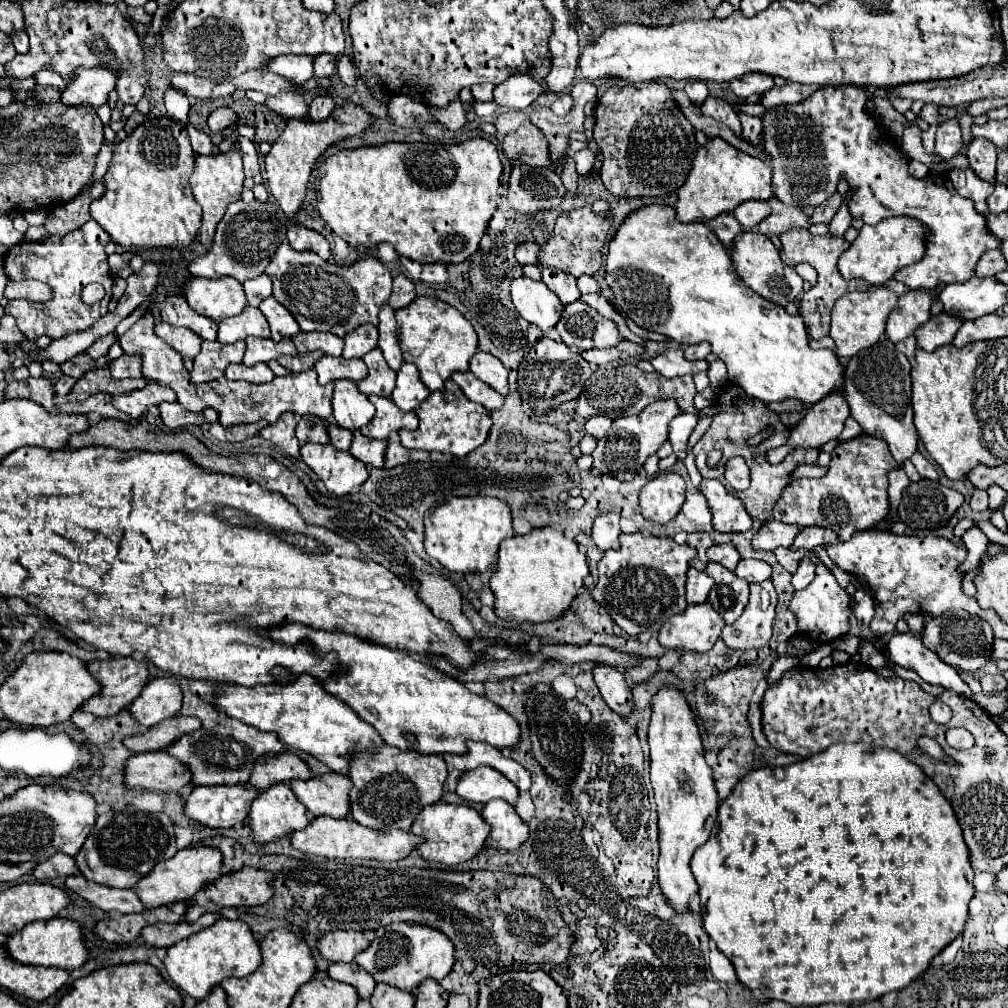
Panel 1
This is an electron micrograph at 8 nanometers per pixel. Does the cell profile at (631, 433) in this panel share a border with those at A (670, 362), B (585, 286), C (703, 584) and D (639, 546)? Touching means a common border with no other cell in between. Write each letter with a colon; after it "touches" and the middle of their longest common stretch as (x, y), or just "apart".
A: apart
B: apart
C: apart
D: apart

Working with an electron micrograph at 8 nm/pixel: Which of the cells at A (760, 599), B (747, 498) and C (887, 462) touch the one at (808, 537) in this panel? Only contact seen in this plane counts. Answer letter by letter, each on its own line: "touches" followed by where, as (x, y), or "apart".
A: apart
B: apart
C: touches (823, 527)

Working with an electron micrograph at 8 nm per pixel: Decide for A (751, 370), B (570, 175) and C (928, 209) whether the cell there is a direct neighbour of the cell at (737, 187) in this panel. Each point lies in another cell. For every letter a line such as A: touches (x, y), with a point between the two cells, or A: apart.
A: touches (685, 222)
B: apart
C: touches (771, 179)

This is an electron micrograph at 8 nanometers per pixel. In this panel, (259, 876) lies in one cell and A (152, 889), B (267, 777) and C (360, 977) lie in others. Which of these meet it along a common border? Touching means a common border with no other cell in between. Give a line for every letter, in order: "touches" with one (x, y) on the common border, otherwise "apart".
A: touches (203, 887)
B: apart
C: apart

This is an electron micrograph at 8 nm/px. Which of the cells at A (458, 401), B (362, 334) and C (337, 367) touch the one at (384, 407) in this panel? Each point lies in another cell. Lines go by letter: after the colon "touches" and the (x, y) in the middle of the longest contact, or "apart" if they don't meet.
A: touches (417, 425)
B: apart
C: apart

